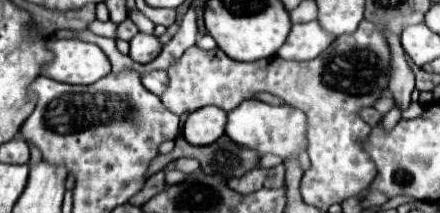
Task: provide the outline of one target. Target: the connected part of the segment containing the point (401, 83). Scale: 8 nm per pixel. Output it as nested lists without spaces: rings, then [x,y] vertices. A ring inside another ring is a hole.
[[[383,32],[391,54],[393,54],[393,64],[391,64],[391,82],[389,82],[389,90],[395,96],[395,102],[401,110],[407,110],[411,104],[411,92],[415,90],[415,76],[405,60],[405,52],[401,48],[399,36],[393,36],[391,32]]]

